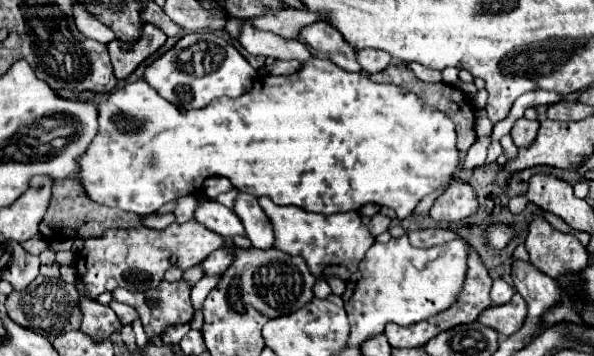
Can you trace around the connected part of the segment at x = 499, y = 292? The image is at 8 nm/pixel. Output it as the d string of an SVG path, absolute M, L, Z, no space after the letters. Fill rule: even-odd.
M503 279L493 281L493 289L491 289L491 301L493 305L503 305L507 301L511 301L515 289L511 285L507 285Z

